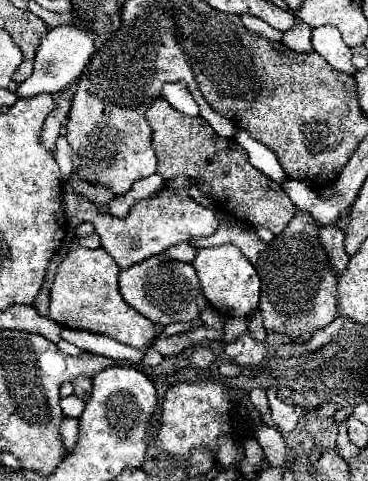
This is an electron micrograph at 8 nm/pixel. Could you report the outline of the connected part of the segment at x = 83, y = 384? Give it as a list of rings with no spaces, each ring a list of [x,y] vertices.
[[[77,378],[77,380],[73,382],[73,386],[75,386],[75,396],[77,396],[77,398],[81,398],[83,402],[89,400],[91,390],[93,390],[93,380],[89,380],[89,378]]]

